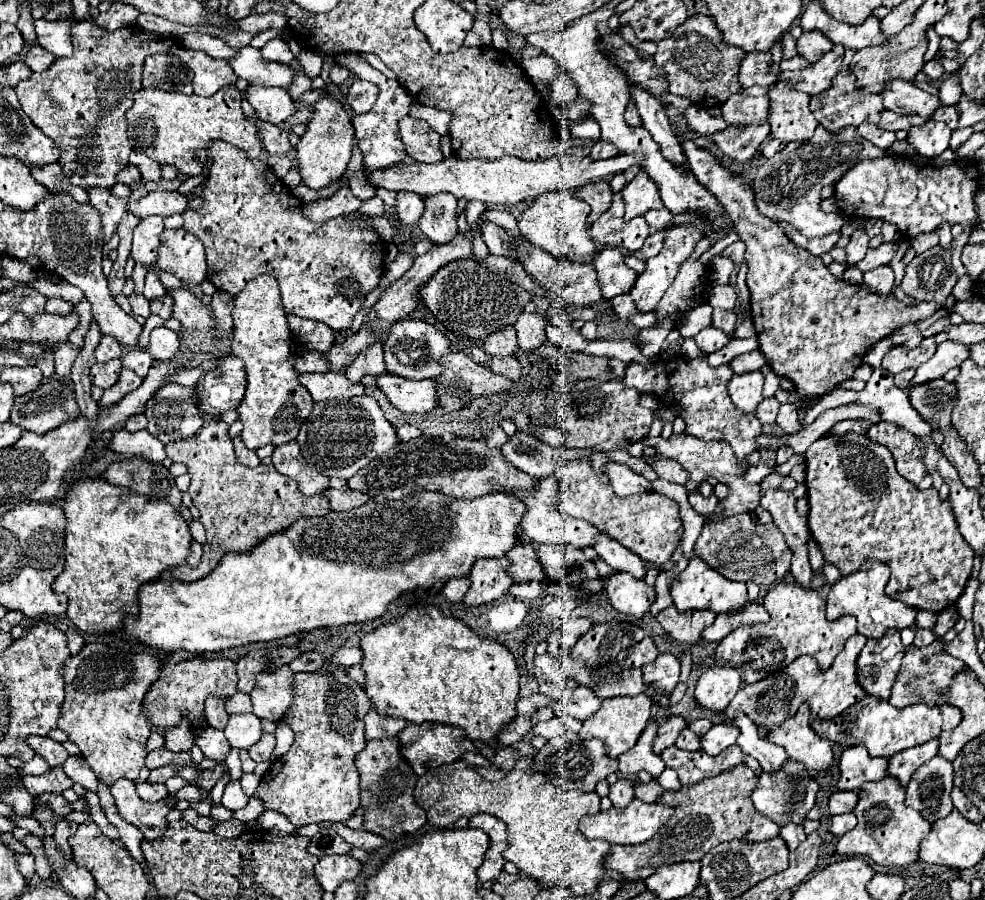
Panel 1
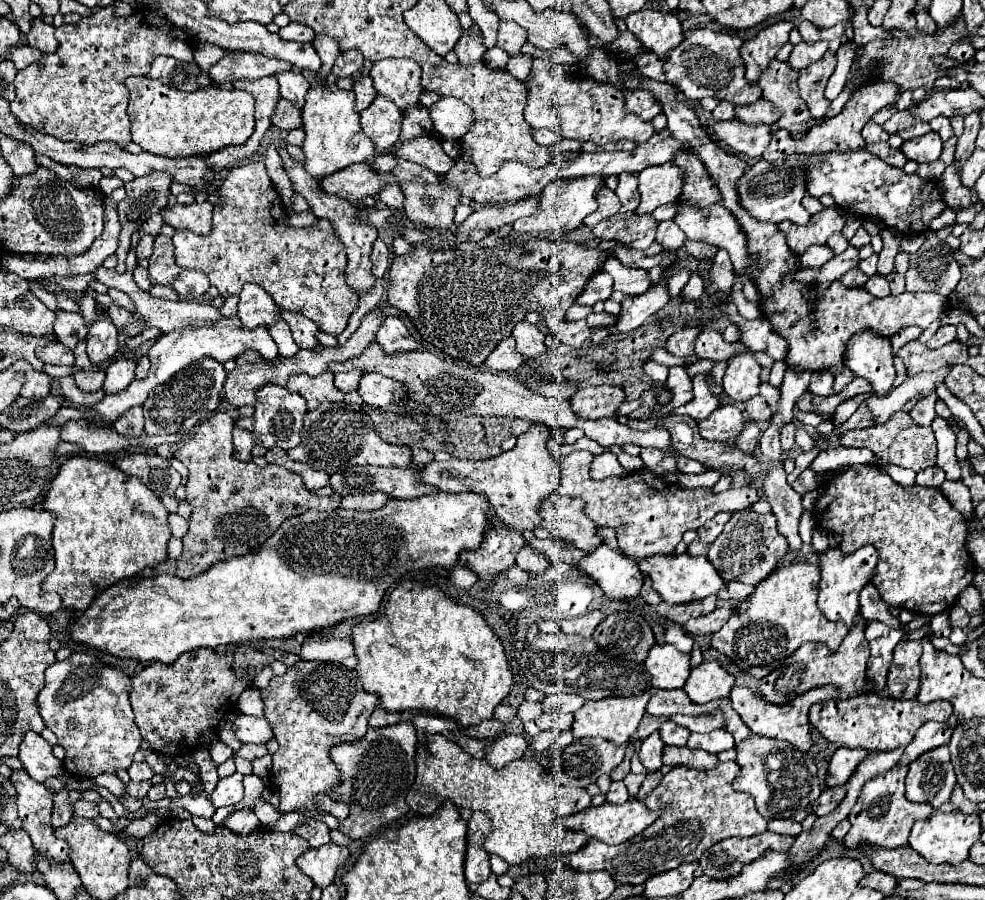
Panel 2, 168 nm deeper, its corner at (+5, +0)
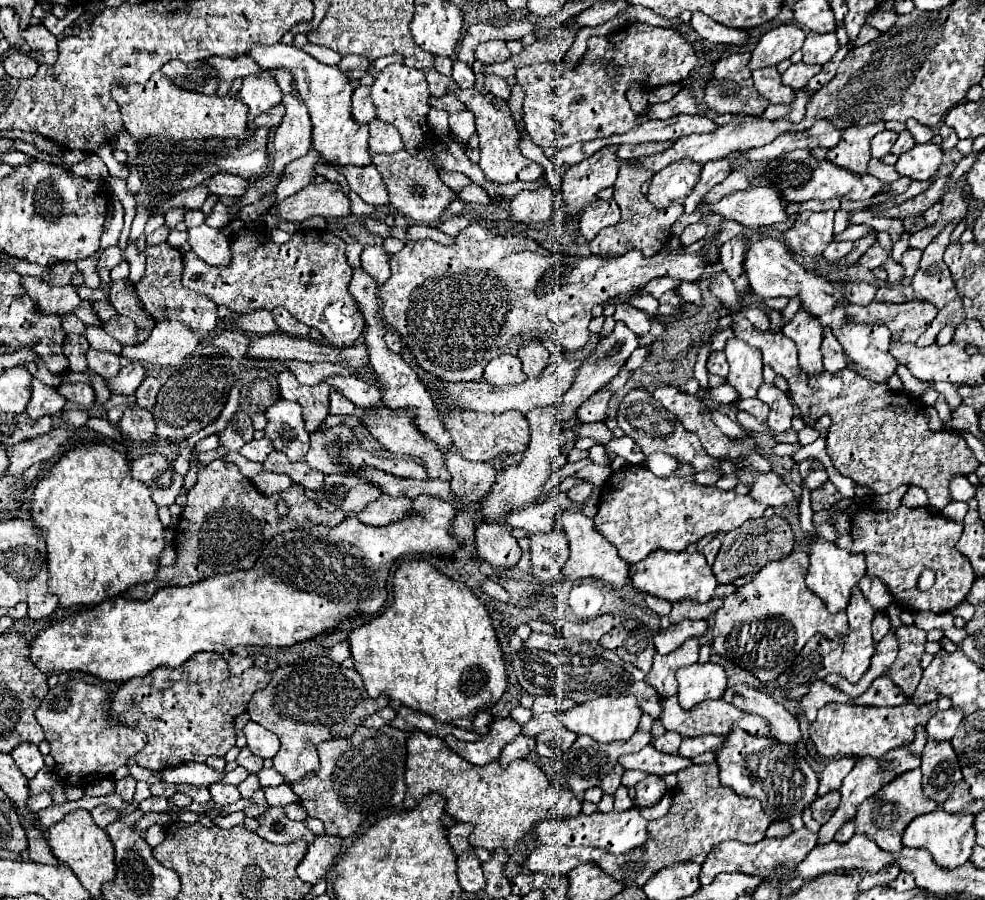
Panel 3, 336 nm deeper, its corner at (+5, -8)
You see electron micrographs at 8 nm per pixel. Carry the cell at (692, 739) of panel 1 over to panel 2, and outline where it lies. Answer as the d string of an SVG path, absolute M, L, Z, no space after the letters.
M667 719L661 727L659 727L659 733L661 733L661 739L665 745L687 745L687 739L689 739L689 731L683 729L681 725L673 723L671 719Z

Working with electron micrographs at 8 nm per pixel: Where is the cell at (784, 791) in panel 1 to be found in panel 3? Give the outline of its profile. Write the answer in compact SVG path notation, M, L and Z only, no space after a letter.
M735 729L725 737L723 747L715 751L715 757L719 765L719 781L735 789L739 795L759 799L771 821L799 815L817 799L815 771L789 745L779 743L777 739L751 737L749 733Z

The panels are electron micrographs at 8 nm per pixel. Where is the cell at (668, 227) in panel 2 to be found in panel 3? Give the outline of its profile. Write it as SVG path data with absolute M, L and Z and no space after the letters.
M705 223L689 225L689 227L685 227L685 231L683 231L683 235L681 235L681 243L683 243L683 245L691 245L691 243L703 239L705 233L707 233L707 225L705 225Z

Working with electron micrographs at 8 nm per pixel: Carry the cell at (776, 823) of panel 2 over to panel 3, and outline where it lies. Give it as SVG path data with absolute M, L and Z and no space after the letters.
M773 821L769 827L767 827L767 837L785 837L789 835L793 829L789 825L789 821Z

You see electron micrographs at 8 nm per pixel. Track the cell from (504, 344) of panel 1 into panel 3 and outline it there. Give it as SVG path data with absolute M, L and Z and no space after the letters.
M501 355L485 367L483 379L491 387L505 387L505 385L517 385L527 379L527 375L521 369L521 361L515 355Z

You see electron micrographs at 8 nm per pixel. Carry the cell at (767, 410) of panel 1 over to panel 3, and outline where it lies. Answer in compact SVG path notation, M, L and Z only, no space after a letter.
M753 397L753 399L739 399L739 401L735 401L733 405L735 405L739 411L747 411L747 413L751 413L753 417L757 417L757 419L761 419L761 421L765 421L765 419L767 419L767 413L769 413L767 405L765 405L763 401L759 401L757 397Z

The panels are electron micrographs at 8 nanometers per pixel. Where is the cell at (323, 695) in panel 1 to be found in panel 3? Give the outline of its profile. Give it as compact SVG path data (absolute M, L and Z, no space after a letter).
M315 657L299 665L281 665L271 675L269 685L251 697L247 713L251 721L265 725L279 737L281 749L273 757L273 767L289 785L319 769L317 745L321 741L355 733L363 717L389 705L387 695L379 695L377 699L367 695L363 679L355 669L347 669L329 657Z

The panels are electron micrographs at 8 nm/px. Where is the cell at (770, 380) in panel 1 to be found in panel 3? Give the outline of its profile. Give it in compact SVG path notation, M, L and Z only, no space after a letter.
M763 383L757 391L757 397L769 405L769 427L773 433L781 433L791 429L791 419L795 415L795 407L787 393L777 389L775 385Z

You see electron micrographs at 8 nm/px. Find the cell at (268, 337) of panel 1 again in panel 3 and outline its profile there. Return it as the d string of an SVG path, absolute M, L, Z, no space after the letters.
M279 399L265 411L267 427L265 437L277 451L283 451L291 461L305 459L309 451L309 433L303 427L299 405Z

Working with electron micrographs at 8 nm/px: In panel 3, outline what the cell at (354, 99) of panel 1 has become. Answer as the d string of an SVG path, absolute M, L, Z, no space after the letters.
M357 87L353 93L353 119L357 123L369 123L375 119L375 105L371 101L369 87Z

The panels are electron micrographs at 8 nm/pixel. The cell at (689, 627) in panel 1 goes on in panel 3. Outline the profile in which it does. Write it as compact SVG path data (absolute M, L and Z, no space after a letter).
M713 597L707 603L697 603L697 601L689 601L689 599L675 601L673 609L669 613L669 619L671 619L671 623L679 623L683 619L707 619L721 605L723 605L723 599L717 599L717 597Z

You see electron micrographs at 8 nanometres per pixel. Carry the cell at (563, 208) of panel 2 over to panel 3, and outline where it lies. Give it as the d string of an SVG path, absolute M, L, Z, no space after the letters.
M615 147L601 149L587 161L573 165L565 172L560 195L571 215L581 213L601 189L605 189L607 185L615 185L619 169L615 153Z

